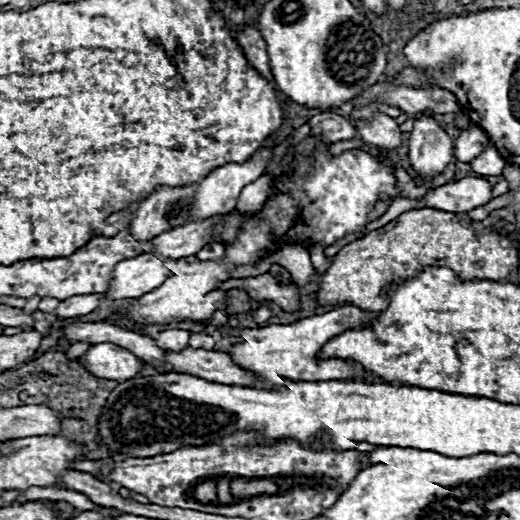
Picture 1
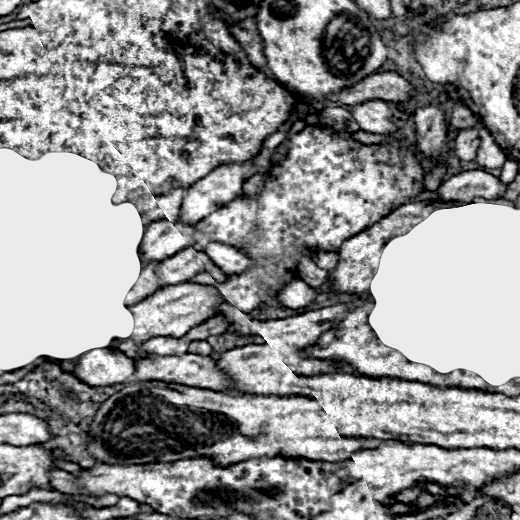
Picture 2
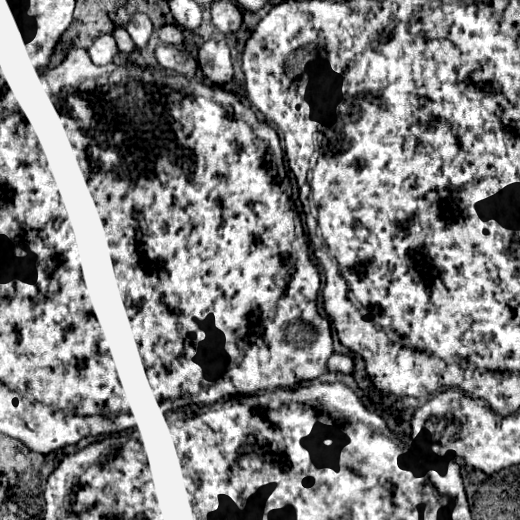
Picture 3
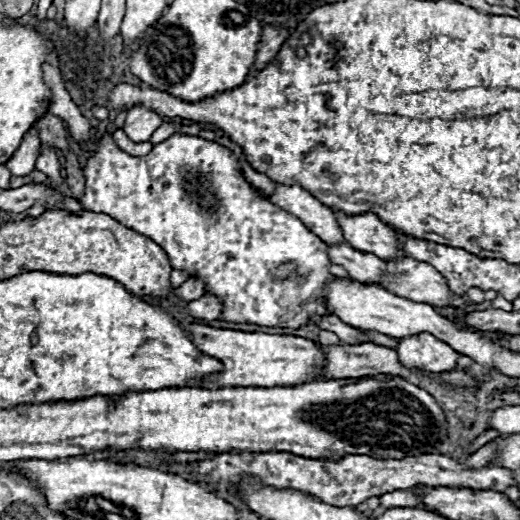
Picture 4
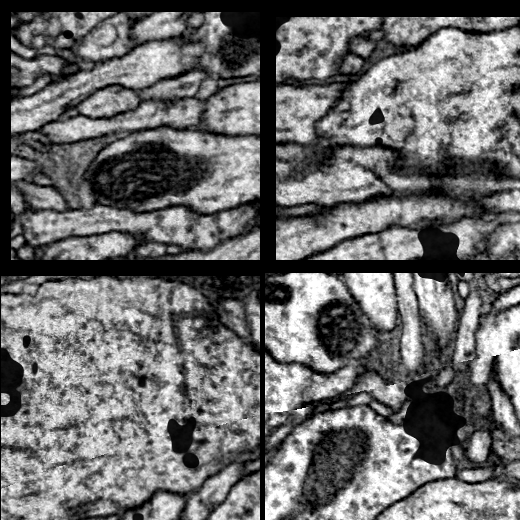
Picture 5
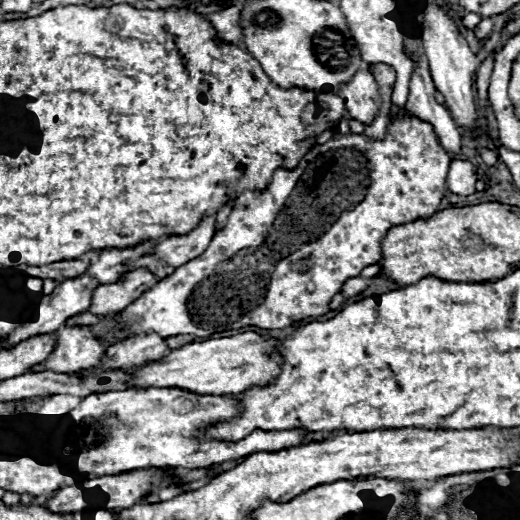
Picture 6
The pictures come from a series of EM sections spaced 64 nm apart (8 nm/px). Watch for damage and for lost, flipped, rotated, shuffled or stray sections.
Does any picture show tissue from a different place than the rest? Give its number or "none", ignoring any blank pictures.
3

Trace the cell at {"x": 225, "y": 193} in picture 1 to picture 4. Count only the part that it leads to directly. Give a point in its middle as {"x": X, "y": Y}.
{"x": 296, "y": 201}

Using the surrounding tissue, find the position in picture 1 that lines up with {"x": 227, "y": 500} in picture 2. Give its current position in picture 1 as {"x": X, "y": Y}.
{"x": 228, "y": 494}

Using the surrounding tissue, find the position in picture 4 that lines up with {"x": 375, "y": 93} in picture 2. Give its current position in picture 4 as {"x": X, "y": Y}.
{"x": 137, "y": 104}

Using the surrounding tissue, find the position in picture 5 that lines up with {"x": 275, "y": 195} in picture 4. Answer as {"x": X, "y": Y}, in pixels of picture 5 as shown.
{"x": 254, "y": 468}

